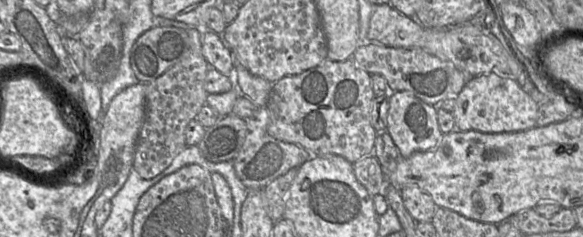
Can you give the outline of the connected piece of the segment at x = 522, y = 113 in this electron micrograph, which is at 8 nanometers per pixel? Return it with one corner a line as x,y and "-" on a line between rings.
493,72
469,77
457,95
451,112
455,129
462,132
475,130
482,133
520,132
536,126
538,119
536,103
512,78
501,77

